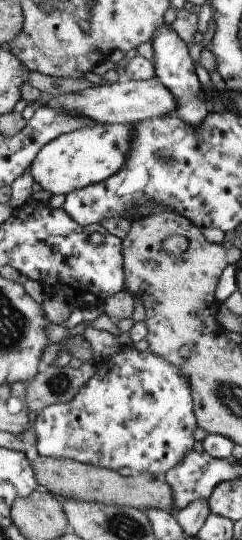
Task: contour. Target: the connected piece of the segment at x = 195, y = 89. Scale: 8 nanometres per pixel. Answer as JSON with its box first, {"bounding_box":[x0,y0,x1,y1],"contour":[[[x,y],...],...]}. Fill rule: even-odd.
{"bounding_box":[151,24,211,127],"contour":[[[164,24],[159,27],[159,30],[156,30],[151,43],[154,51],[152,60],[157,71],[156,77],[162,80],[162,83],[166,84],[166,87],[169,87],[170,91],[177,97],[179,108],[176,115],[186,120],[186,123],[200,127],[211,110],[208,105],[208,99],[204,95],[202,83],[198,79],[198,73],[196,73],[194,59],[192,59],[190,51],[188,51],[188,42],[174,31],[174,27],[171,24]]]}

